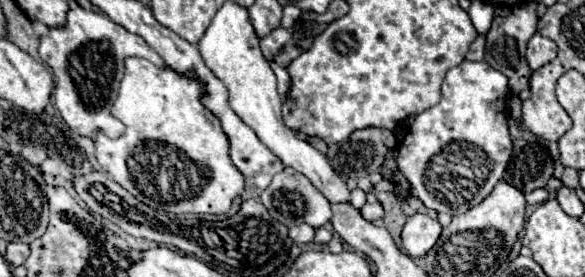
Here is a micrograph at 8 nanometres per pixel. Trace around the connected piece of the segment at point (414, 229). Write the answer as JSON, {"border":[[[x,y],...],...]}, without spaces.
{"border":[[[413,214],[407,218],[401,232],[401,248],[411,258],[425,256],[439,240],[441,224],[427,214]]]}

